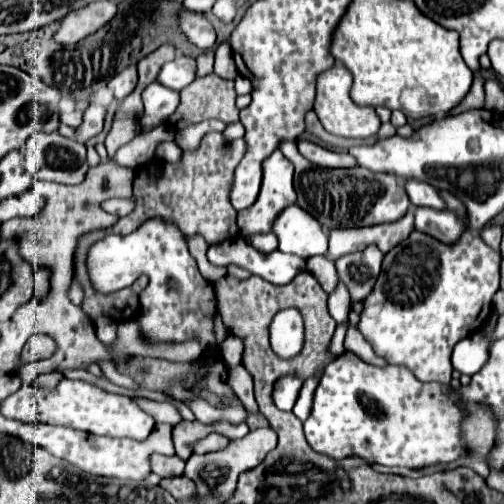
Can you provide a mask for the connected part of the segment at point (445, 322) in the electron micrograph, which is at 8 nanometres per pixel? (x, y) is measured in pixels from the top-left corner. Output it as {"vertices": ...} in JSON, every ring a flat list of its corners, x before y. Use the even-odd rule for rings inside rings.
{"vertices":[[412,231,404,243,398,243,384,255,382,273,374,285,374,291,364,299,364,311,360,315,358,329,372,345,372,349,388,363,408,367,420,381,450,385,452,347,480,325,484,325,488,319,492,311,492,297,498,291,500,259,502,257,472,231,464,231,464,235,460,235,454,245,440,243,438,239,420,231]]}

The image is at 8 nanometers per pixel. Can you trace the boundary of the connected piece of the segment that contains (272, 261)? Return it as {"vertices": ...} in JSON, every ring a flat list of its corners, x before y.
{"vertices":[[238,236,230,242,226,241,211,245,207,250,207,258,212,265,218,267,228,267,238,265,252,275,260,275,264,281,276,283,276,285,286,285,290,283,300,271,306,269,306,261,300,259,298,255,288,255,282,251,272,251,272,253,262,253,256,251,246,239]]}

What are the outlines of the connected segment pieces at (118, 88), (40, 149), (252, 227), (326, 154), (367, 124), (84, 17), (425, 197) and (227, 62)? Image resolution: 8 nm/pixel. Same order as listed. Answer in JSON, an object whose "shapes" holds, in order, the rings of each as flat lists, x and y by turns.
{"shapes":[[[128,65,128,67,124,67,120,73,116,73,116,75,110,79,108,87,114,89,114,97,116,97,118,101,122,101,128,93,134,91,136,81,138,81,136,65]],[[36,131,36,135,28,137,28,143,24,143,22,151,24,151,24,167,40,181,58,181,58,183,78,185,84,181,84,173,88,171,86,147,74,139,62,137,58,131,52,131,52,133]],[[274,151,264,161,264,179,262,189,256,203,244,211,238,211,240,233,258,235,272,231,272,223,276,215,288,205,296,201,296,193,292,187,292,163,282,155,282,151]],[[298,141,298,151,312,163,320,167,354,167,356,159,348,151,330,151,310,141]],[[334,65,328,71,322,71,316,81,316,99,314,99,314,111,324,125,324,129,338,137,356,137,366,139,370,135,376,135,380,129,380,117,376,115,374,107,358,107,350,99,350,87,352,87,352,75,342,65]],[[114,1,90,3,88,7,82,7,80,11,70,11,64,19,60,19,60,27,58,27,54,39,62,45,78,43,86,35,94,33,104,23,108,23,114,15,116,15]],[[406,179,406,181,404,181,404,189,406,189,412,205,444,209,444,201,440,199,438,191,436,191,432,185,422,183,422,181,416,181,416,179]],[[222,41,216,45,216,63,214,63,214,73,226,79,234,79,238,75,234,59,230,55,230,47,228,41]]]}

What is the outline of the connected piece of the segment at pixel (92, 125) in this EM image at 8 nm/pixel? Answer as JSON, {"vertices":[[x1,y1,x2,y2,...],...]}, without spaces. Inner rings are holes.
{"vertices":[[90,105,90,107,84,111,82,123,76,127,76,139,78,139,80,143,88,141,90,137,94,137,94,135,98,135,98,133,102,131,104,113,106,113,106,107,98,107,98,105]]}

